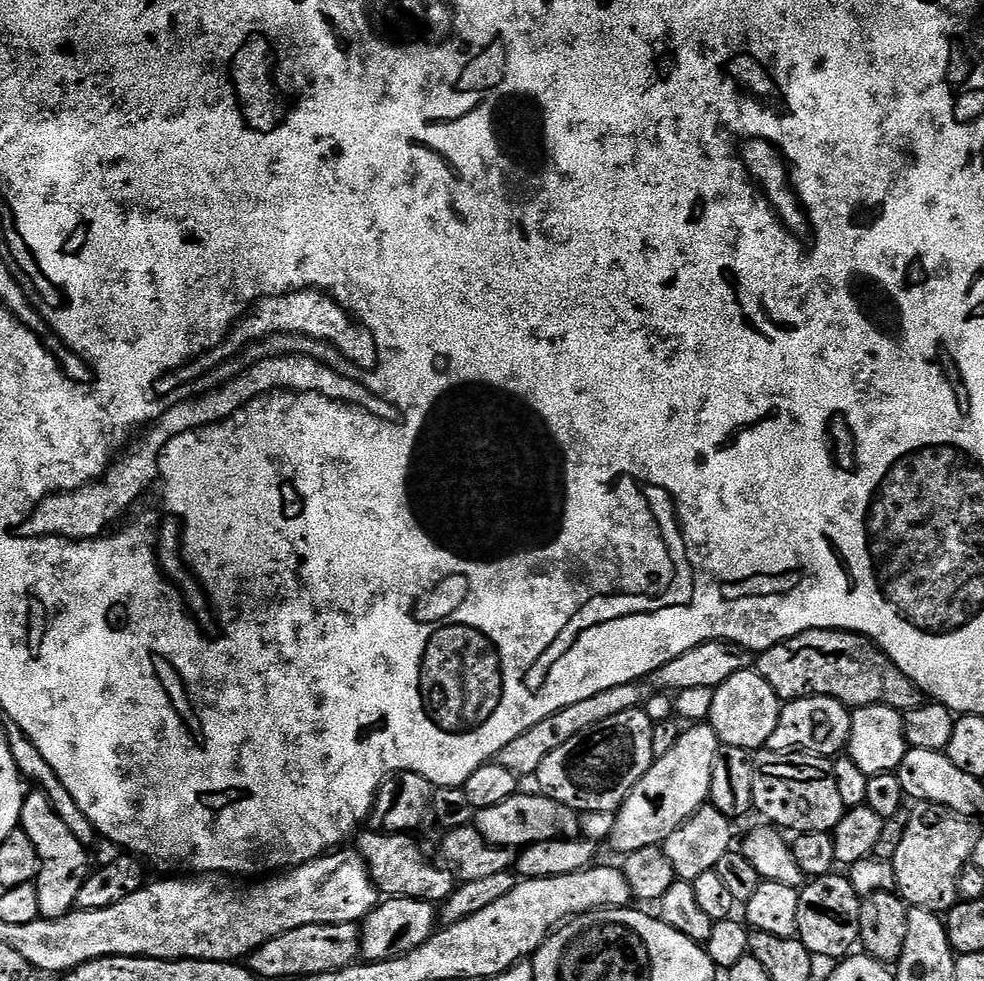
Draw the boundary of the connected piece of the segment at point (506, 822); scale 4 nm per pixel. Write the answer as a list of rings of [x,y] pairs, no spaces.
[[[520,790],[515,796],[506,798],[506,802],[498,802],[498,806],[479,809],[475,813],[474,826],[480,831],[482,838],[503,848],[519,850],[538,842],[574,840],[581,835],[581,813],[570,806],[562,806],[562,802],[554,802],[548,796],[533,792]]]

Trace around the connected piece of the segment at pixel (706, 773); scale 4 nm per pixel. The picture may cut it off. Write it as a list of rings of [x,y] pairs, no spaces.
[[[696,722],[691,726],[685,727],[681,731],[680,737],[678,737],[677,742],[674,746],[671,747],[667,753],[661,757],[653,759],[651,766],[648,767],[647,774],[639,780],[634,786],[634,790],[627,798],[624,800],[624,805],[619,808],[615,813],[614,819],[616,819],[616,825],[612,828],[612,844],[614,847],[620,851],[620,854],[627,854],[633,852],[634,850],[642,850],[643,848],[654,848],[660,845],[663,845],[663,842],[666,838],[670,838],[670,834],[674,834],[674,830],[678,830],[678,826],[682,826],[686,821],[692,817],[698,809],[705,807],[710,800],[710,778],[714,774],[714,762],[718,758],[722,745],[720,739],[716,737],[716,731],[712,729],[711,724],[707,722]]]

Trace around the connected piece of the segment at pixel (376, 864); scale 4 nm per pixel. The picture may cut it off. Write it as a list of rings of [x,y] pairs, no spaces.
[[[380,830],[367,831],[361,831],[355,837],[355,840],[357,839],[355,847],[367,864],[368,873],[379,888],[381,897],[401,896],[433,902],[443,902],[450,898],[458,883],[453,869],[448,866],[439,868],[434,861],[428,860],[427,854],[420,849],[419,842],[415,840],[417,838],[415,835],[402,832],[385,834]]]

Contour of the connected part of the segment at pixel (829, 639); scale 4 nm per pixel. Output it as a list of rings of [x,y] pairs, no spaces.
[[[811,628],[809,632],[785,640],[783,644],[776,644],[759,653],[754,668],[762,678],[766,678],[766,682],[770,682],[770,690],[774,690],[774,694],[784,702],[801,700],[807,696],[829,696],[847,704],[852,710],[871,704],[885,704],[891,708],[899,708],[903,713],[926,702],[923,690],[910,682],[910,678],[906,678],[906,674],[902,674],[902,670],[894,666],[891,658],[878,645],[873,644],[867,636],[860,636],[856,632],[842,632],[839,628]]]

